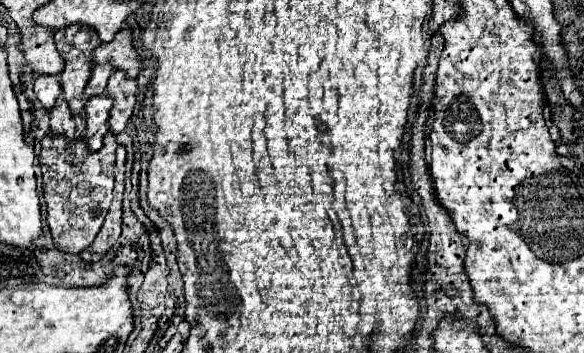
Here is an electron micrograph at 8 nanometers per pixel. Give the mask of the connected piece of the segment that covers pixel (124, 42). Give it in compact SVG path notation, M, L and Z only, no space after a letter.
M120 30L112 42L100 44L92 52L92 66L98 66L98 64L110 64L116 70L122 70L128 78L136 78L142 64L132 46L132 32Z

